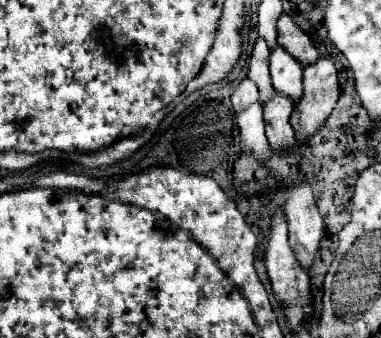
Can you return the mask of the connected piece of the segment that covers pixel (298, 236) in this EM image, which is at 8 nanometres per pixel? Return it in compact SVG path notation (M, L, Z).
M295 183L287 187L287 225L289 225L289 243L303 269L311 269L319 241L323 237L323 217L315 205L309 183Z

